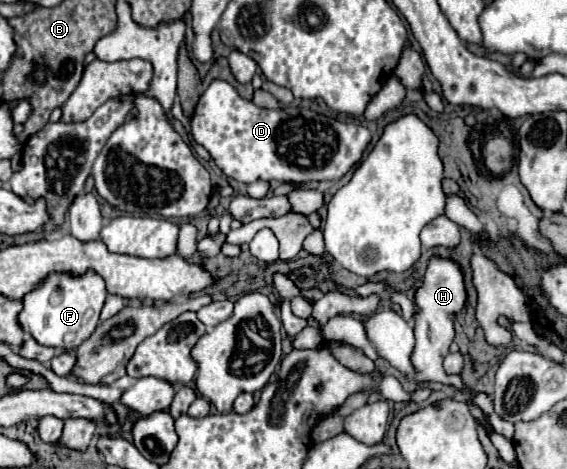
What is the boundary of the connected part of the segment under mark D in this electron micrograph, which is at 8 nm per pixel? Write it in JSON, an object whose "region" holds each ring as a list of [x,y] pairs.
{"region":[[[213,80],[209,88],[201,94],[193,118],[191,118],[193,138],[207,148],[215,164],[225,176],[251,184],[255,180],[279,180],[279,182],[337,182],[351,166],[361,158],[363,150],[371,142],[371,132],[359,124],[345,124],[335,118],[321,116],[309,108],[287,108],[287,110],[263,110],[251,100],[245,100],[237,90],[225,80]]]}

